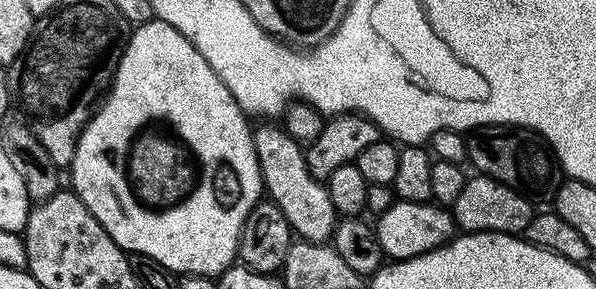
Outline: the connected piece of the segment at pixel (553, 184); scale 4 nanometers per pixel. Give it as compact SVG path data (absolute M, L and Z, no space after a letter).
M489 124L482 128L474 129L466 137L467 158L470 167L475 167L476 173L493 178L521 195L530 198L532 201L547 200L554 201L557 190L563 185L565 173L559 166L559 159L551 151L546 140L538 132L532 132L529 128L517 128L505 124Z

